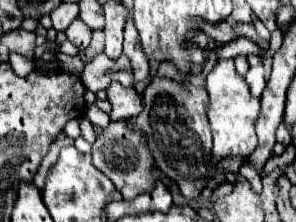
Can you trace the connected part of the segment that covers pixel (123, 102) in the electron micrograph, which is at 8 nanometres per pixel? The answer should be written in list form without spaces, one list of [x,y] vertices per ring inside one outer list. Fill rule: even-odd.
[[[113,81],[109,85],[107,95],[109,95],[109,103],[113,105],[111,121],[119,121],[119,119],[133,117],[133,115],[137,115],[143,109],[141,95],[135,89],[127,89],[127,87],[123,87],[117,81]]]

